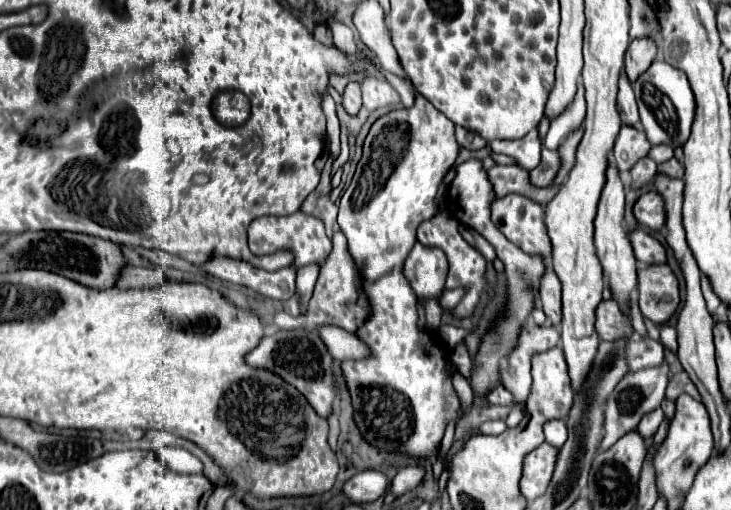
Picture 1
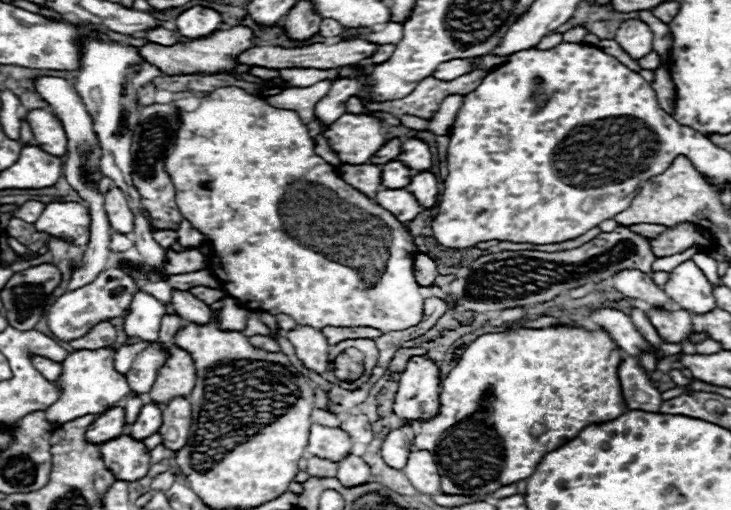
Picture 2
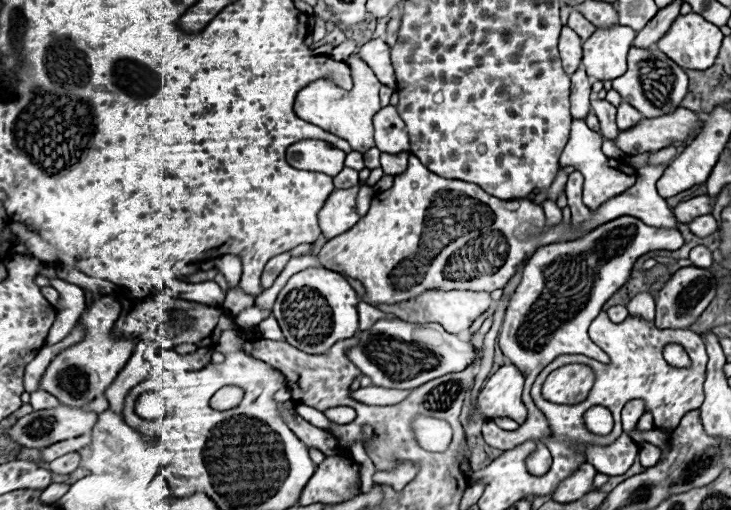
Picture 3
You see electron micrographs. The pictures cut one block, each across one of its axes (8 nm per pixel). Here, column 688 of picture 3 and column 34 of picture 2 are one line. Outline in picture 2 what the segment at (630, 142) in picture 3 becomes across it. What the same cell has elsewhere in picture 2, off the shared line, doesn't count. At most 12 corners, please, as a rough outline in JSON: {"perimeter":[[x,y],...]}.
{"perimeter":[[48,110],[26,120],[36,144],[54,156],[66,154],[62,122]]}

